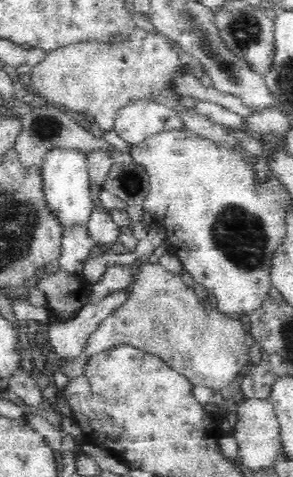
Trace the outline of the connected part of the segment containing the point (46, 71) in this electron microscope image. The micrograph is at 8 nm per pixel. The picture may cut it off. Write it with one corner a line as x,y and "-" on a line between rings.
136,28
129,46
106,46
79,43
76,46
61,47
47,52
47,56
37,66
29,69
31,82
39,94
52,105
62,106
72,114
82,113
86,109
94,118
94,123
103,131
112,130
115,116
122,105
136,97
152,97
153,92
164,91
166,83
170,84
172,71
178,64
178,58
170,41

